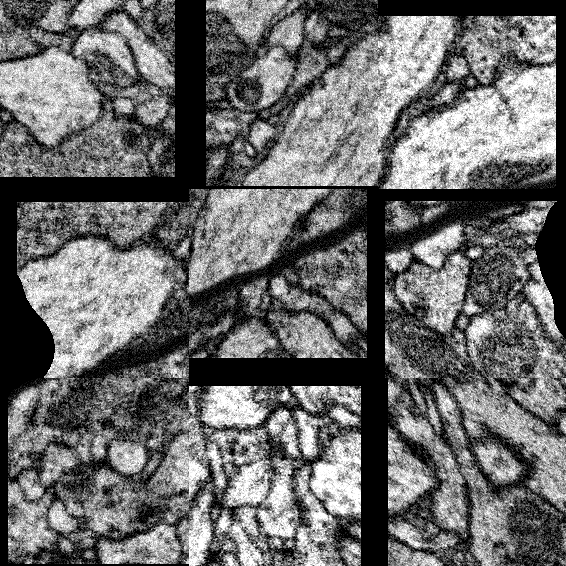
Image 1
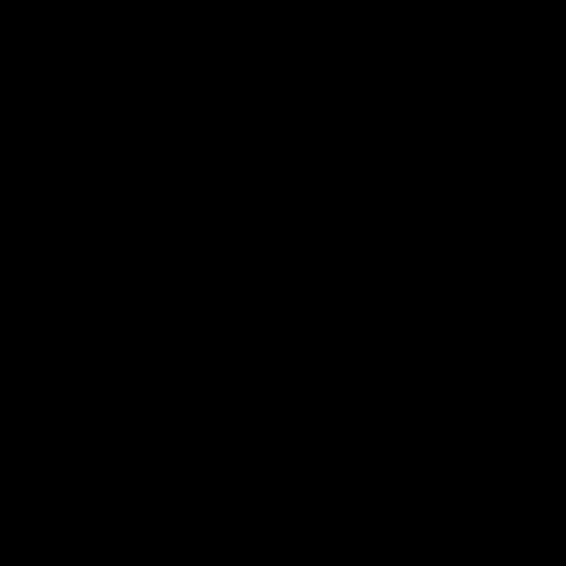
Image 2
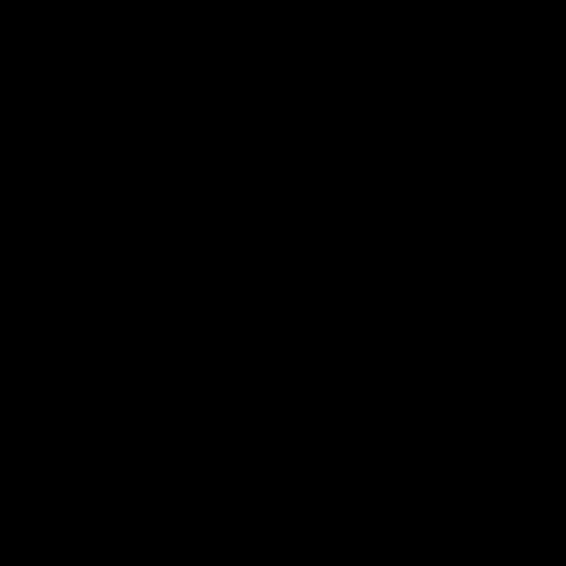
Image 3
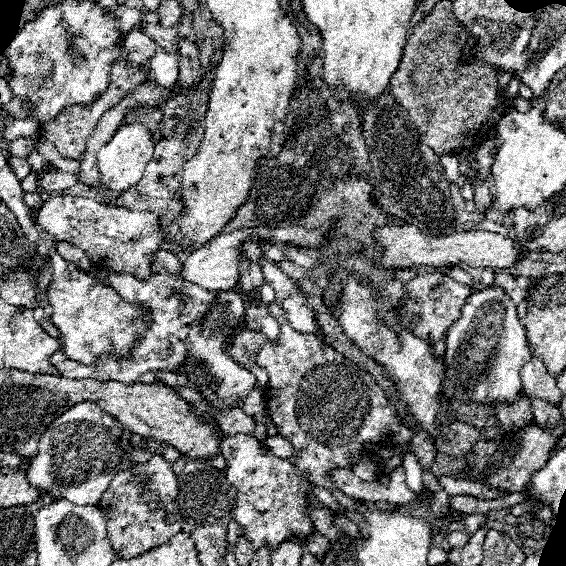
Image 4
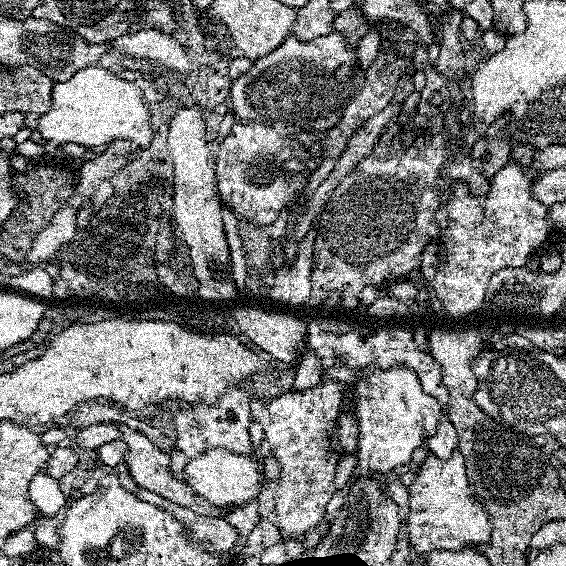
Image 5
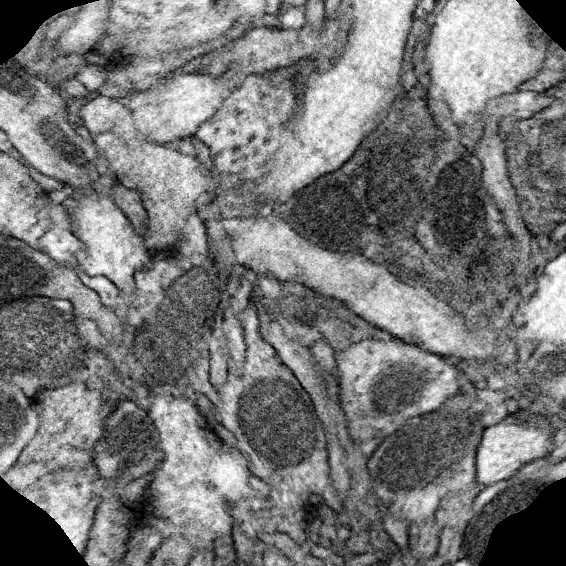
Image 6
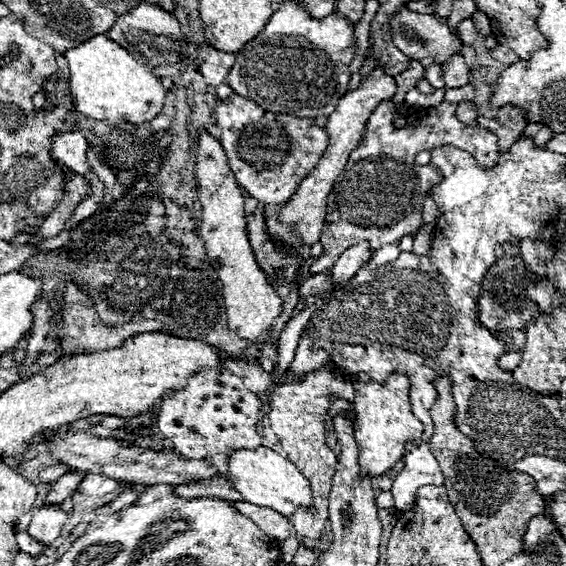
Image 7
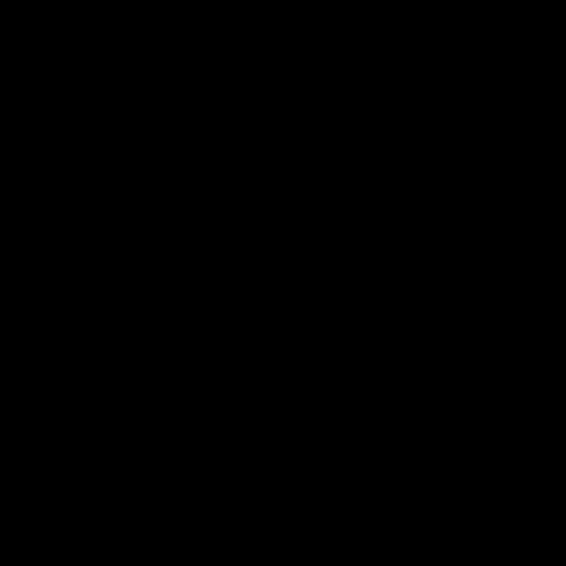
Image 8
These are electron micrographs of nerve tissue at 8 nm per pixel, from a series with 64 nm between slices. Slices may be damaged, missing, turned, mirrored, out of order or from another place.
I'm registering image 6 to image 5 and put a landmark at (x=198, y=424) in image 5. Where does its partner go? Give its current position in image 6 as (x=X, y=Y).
(x=255, y=117)

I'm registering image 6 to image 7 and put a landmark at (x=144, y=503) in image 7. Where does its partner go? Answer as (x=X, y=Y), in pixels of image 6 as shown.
(x=257, y=17)

